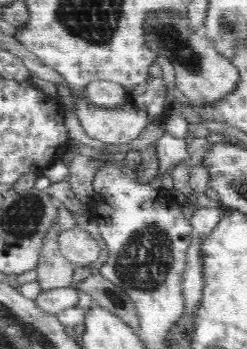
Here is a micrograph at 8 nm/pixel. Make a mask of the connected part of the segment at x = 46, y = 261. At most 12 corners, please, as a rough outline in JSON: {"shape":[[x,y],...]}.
{"shape":[[55,222],[36,269],[41,292],[69,287],[75,266],[60,254]]}

